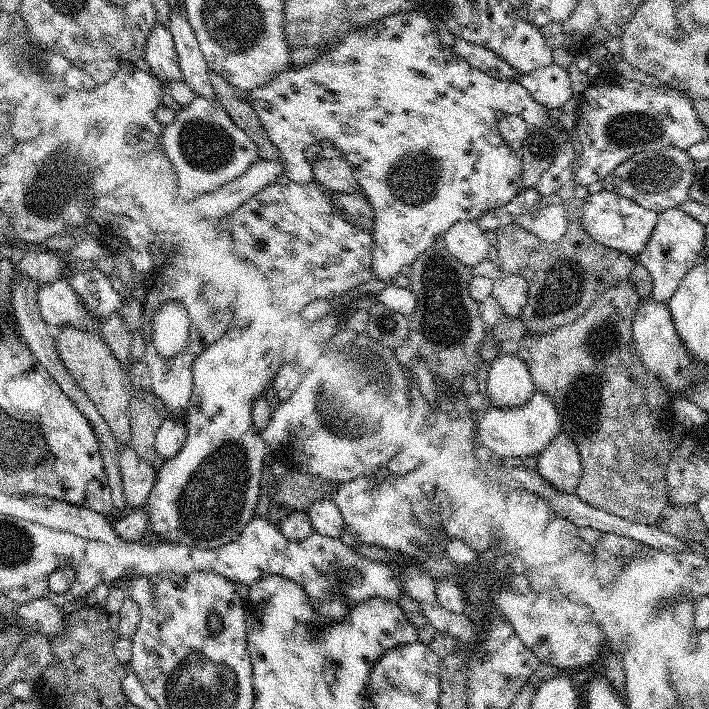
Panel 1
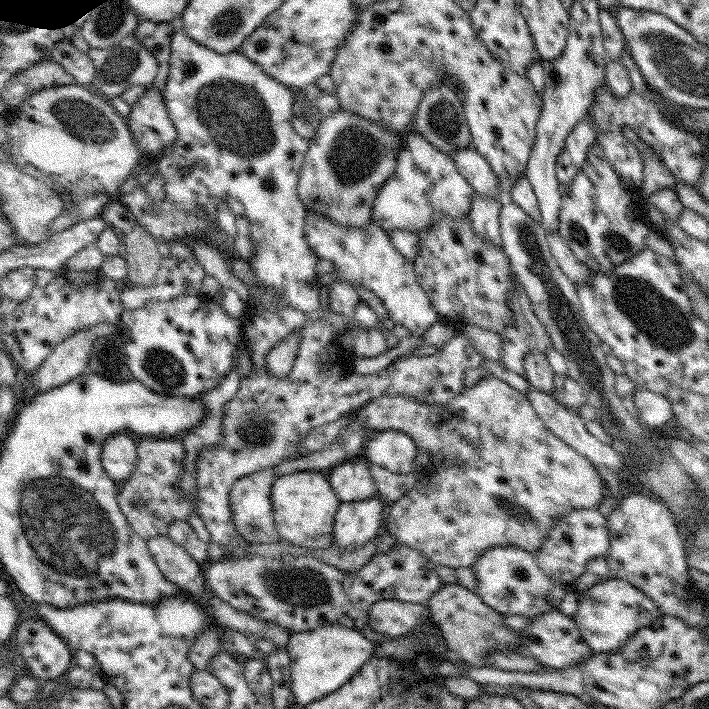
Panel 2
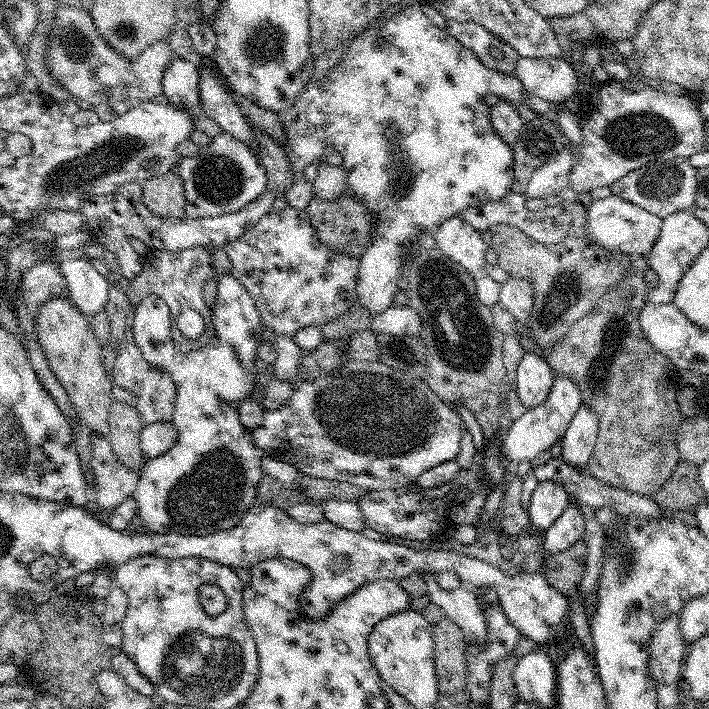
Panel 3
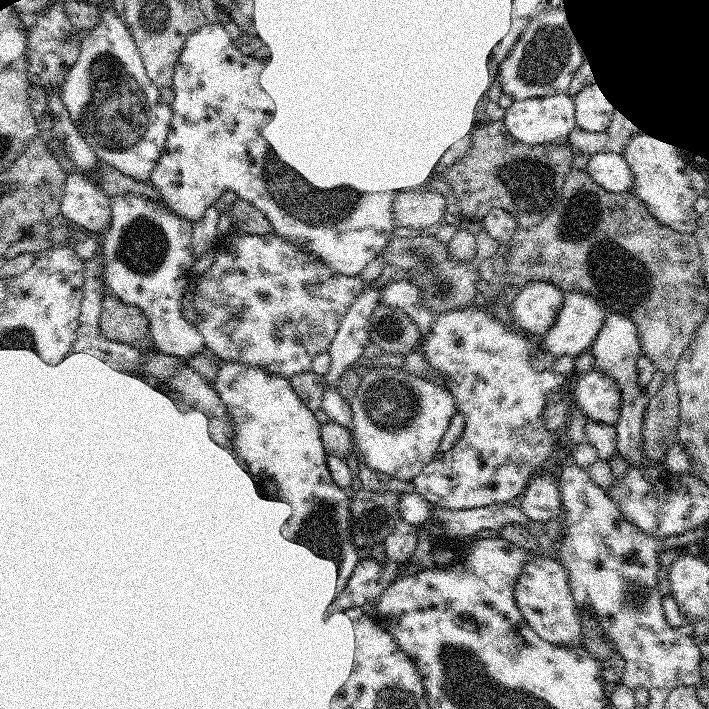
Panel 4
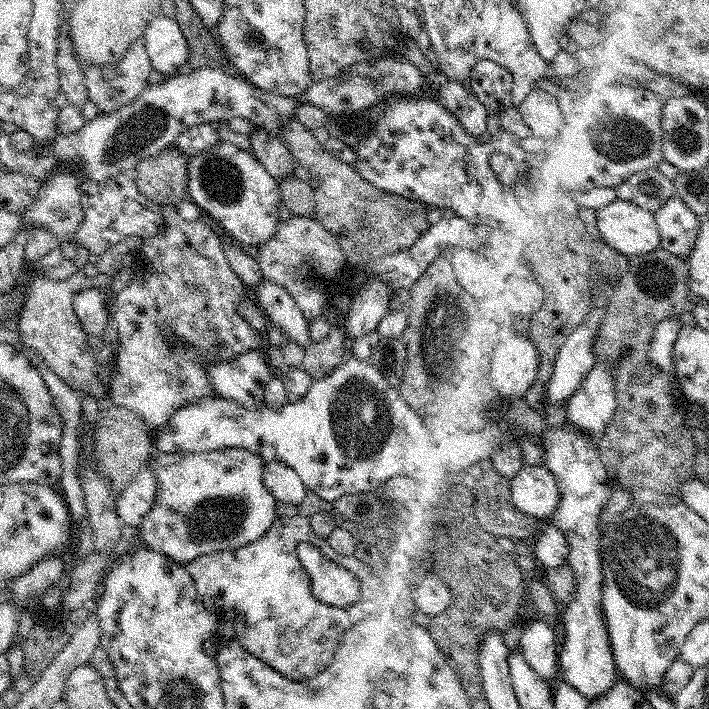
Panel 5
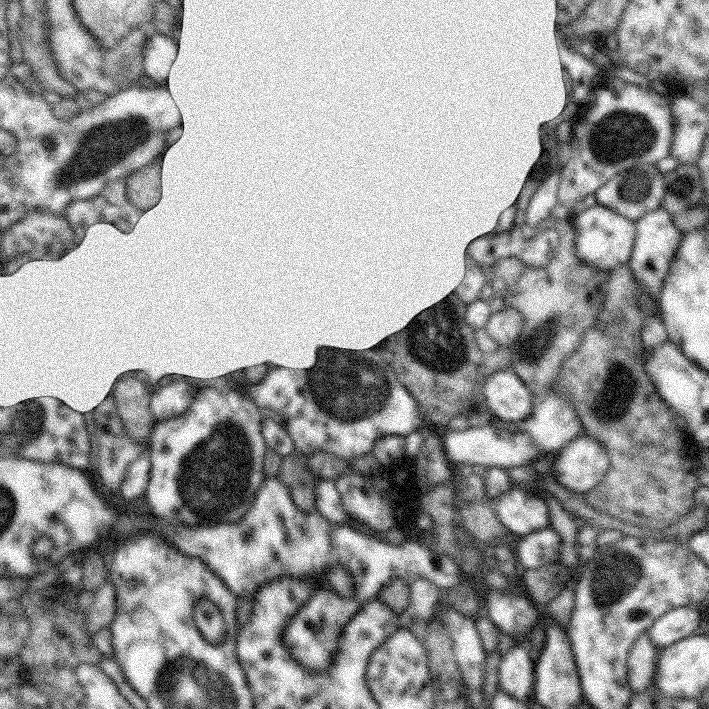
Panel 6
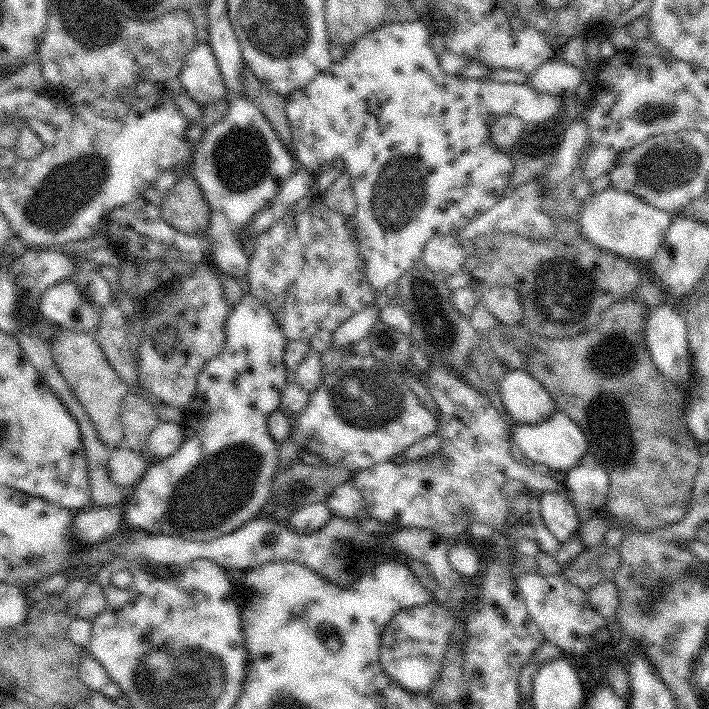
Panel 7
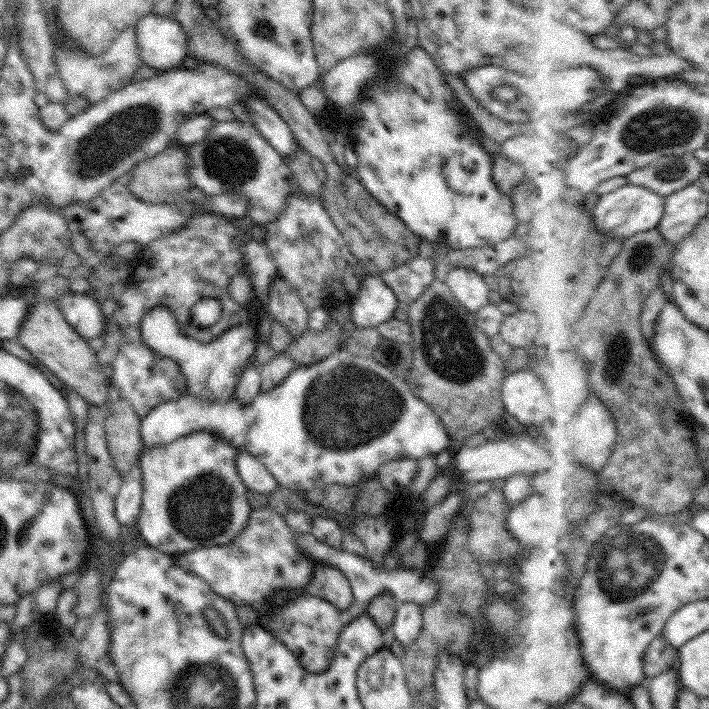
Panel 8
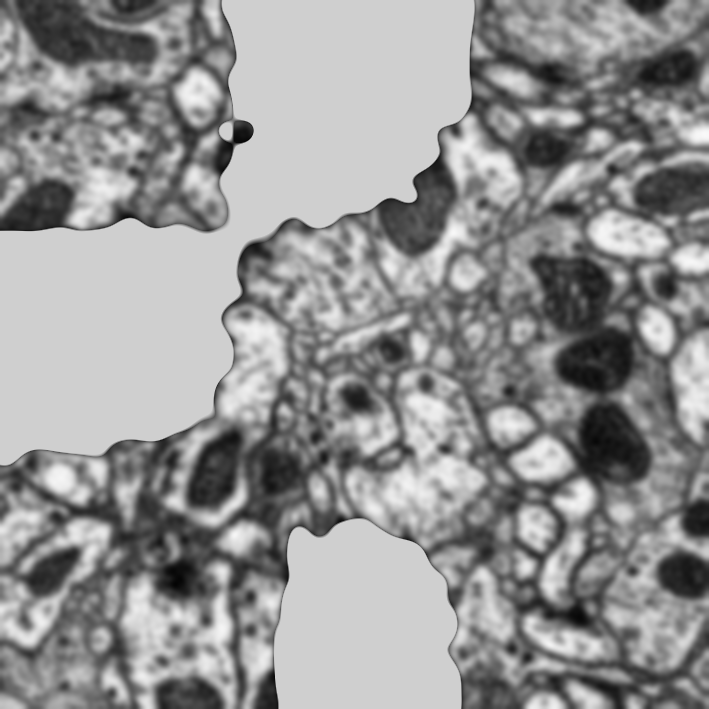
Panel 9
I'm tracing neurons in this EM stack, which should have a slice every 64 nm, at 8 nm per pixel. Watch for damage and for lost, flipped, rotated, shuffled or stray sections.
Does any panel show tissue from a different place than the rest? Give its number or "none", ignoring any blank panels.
2

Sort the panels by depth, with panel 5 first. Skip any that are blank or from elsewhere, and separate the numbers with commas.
5, 8, 6, 3, 1, 7, 4, 9

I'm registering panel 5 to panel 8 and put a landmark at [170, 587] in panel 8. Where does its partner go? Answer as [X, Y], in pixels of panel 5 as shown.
[163, 588]

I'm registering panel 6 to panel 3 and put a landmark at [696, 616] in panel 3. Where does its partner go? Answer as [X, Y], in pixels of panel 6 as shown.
[677, 620]

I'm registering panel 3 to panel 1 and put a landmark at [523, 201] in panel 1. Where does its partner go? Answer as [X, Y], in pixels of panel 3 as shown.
[519, 197]

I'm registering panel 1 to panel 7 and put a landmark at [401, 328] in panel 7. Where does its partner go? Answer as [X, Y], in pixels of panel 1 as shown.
[410, 312]

